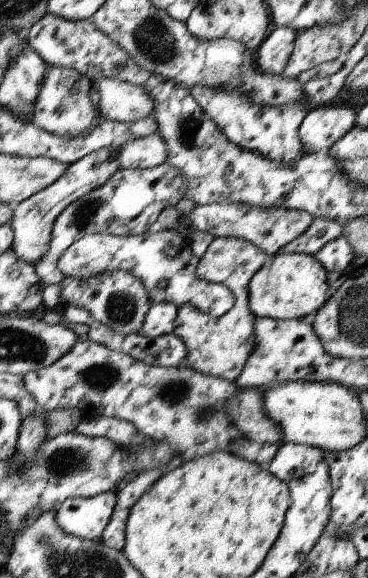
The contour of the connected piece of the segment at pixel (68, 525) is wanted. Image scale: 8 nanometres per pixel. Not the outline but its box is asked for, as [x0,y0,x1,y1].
[57,489,118,540]

